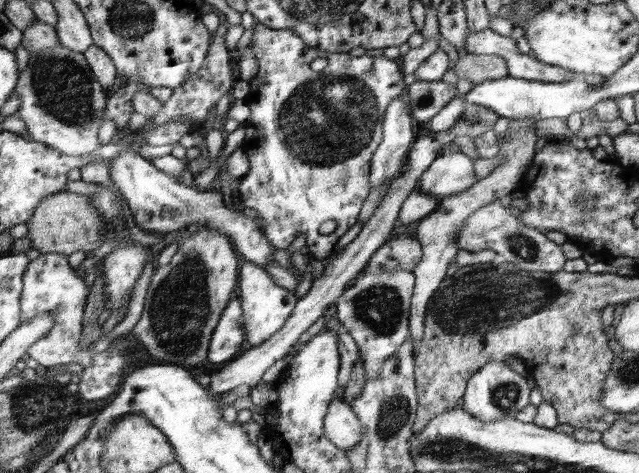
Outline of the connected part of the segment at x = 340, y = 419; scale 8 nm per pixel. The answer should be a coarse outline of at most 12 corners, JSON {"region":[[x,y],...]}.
{"region":[[342,399],[328,405],[327,437],[350,450],[364,436],[364,425]]}

